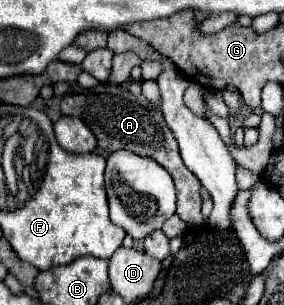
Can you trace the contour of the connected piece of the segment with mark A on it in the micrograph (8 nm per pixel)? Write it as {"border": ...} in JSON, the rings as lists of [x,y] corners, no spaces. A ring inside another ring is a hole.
{"border":[[[66,94],[60,102],[60,110],[66,116],[76,116],[92,128],[98,148],[106,152],[116,150],[130,150],[142,156],[154,158],[158,164],[162,164],[174,178],[176,192],[178,192],[178,210],[176,214],[186,220],[188,224],[202,224],[204,216],[200,212],[202,196],[200,196],[200,182],[196,176],[184,166],[176,138],[172,136],[170,128],[166,126],[160,108],[144,108],[136,100],[124,100],[112,94]]]}

